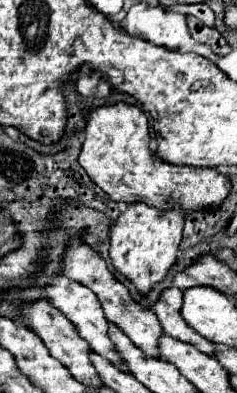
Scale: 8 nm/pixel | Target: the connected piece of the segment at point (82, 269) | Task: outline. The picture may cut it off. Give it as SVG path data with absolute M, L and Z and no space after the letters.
M73 240L69 244L69 248L65 250L65 258L63 258L63 270L65 270L65 276L75 280L75 282L83 282L83 286L91 288L95 292L95 296L99 298L103 310L105 310L105 316L109 322L113 322L123 334L129 336L129 340L141 348L147 356L155 356L155 358L163 358L159 354L159 338L163 334L163 326L161 322L155 318L155 314L151 310L145 310L143 306L135 304L133 298L129 296L129 290L117 282L113 278L113 274L109 272L105 260L93 250L89 248L87 244L81 244L77 240Z

